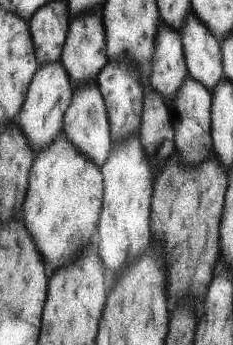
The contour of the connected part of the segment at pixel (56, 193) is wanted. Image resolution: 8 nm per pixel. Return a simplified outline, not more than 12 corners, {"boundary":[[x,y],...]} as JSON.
{"boundary":[[58,133],[33,154],[22,223],[48,272],[102,209],[100,169]]}

